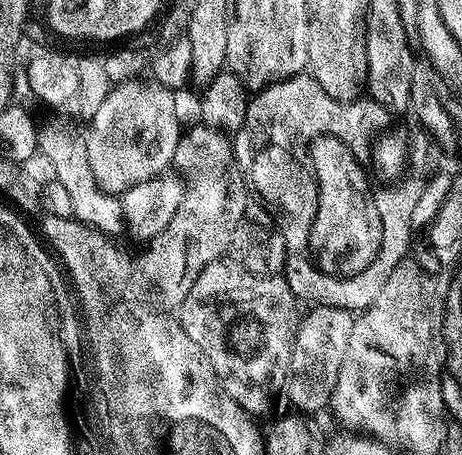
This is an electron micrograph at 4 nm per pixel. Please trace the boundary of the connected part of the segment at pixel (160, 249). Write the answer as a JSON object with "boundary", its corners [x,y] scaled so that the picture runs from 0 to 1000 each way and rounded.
{"boundary":[[[442,270],[424,273],[394,290],[374,343],[374,363],[396,382],[405,409],[396,446],[387,446],[387,464],[379,464],[353,510],[316,536],[323,541],[297,574],[297,593],[292,587],[284,600],[284,635],[305,651],[299,653],[303,668],[342,684],[390,681],[396,657],[405,657],[405,640],[413,640],[422,613],[431,613],[439,587],[481,571],[494,558],[509,499],[532,484],[532,459],[543,448],[543,415],[504,338],[502,308],[481,286],[459,284]]]}

